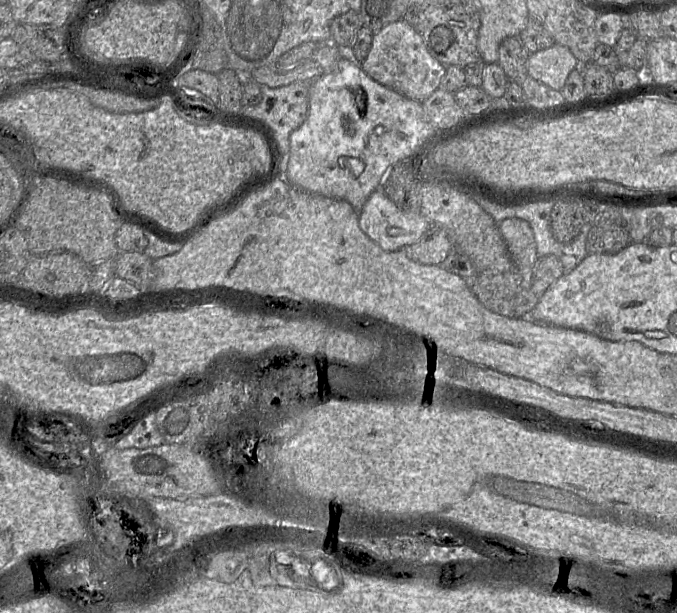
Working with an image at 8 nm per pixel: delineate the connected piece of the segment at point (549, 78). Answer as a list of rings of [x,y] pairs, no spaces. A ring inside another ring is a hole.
[[[553,46],[530,54],[528,75],[545,86],[561,91],[569,74],[580,66],[576,57],[565,46]]]

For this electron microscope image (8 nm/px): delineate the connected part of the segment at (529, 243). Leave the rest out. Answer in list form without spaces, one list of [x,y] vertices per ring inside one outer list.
[[[508,218],[501,222],[499,231],[516,268],[530,269],[538,257],[529,223],[518,218]]]

